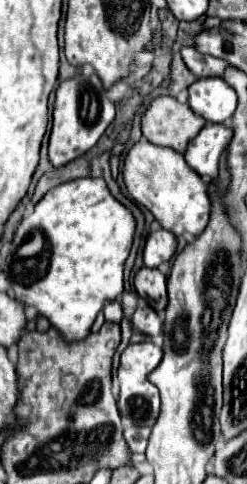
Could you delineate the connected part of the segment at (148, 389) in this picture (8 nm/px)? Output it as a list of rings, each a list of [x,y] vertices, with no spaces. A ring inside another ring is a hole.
[[[152,341],[132,343],[128,345],[120,355],[120,367],[118,367],[118,379],[120,379],[120,395],[118,395],[118,409],[122,417],[128,417],[134,425],[146,425],[152,427],[156,423],[158,411],[160,411],[160,395],[156,385],[148,381],[150,371],[156,369],[156,365],[162,359],[162,349],[156,347]]]

